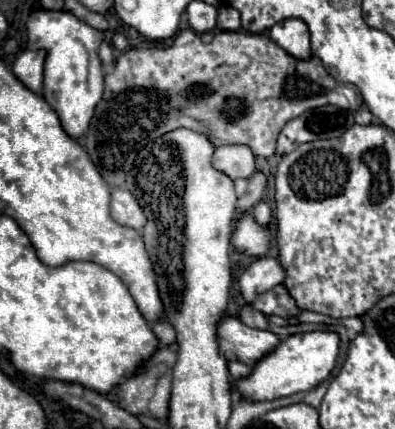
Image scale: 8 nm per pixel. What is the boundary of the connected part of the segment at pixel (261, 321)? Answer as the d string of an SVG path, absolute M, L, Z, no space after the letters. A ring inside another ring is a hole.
M243 305L241 311L239 311L239 321L243 321L245 325L249 327L255 327L255 329L267 329L267 319L261 311L255 311L253 305Z

